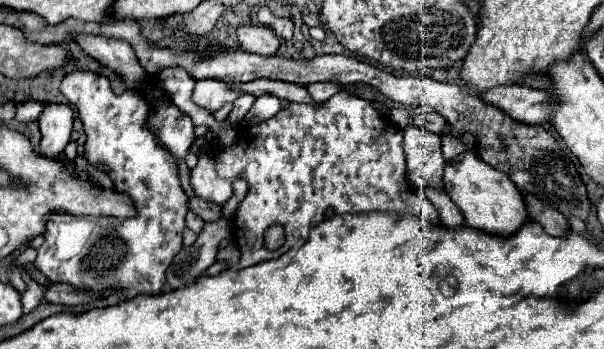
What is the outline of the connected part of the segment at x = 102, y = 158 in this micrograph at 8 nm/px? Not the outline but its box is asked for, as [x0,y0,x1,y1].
[33,72,187,302]

